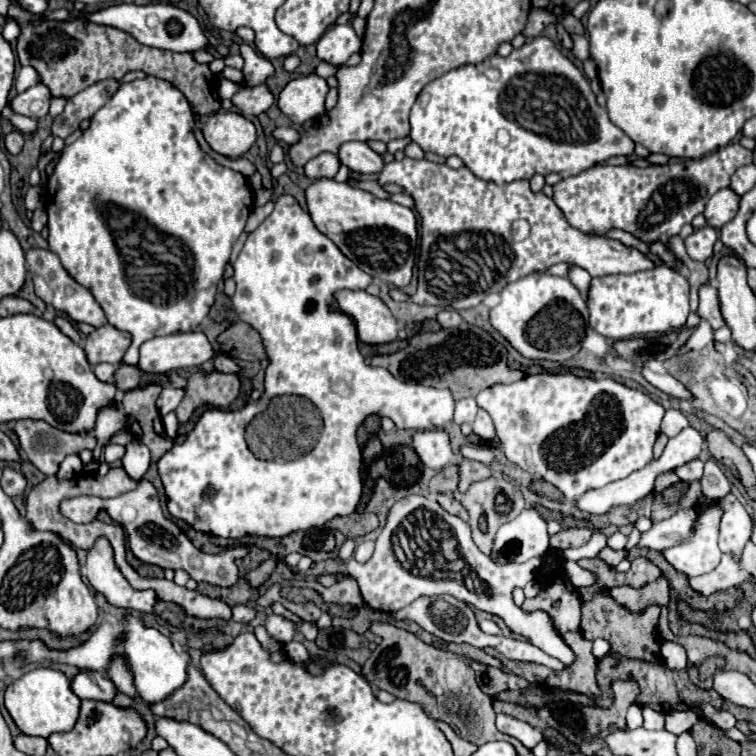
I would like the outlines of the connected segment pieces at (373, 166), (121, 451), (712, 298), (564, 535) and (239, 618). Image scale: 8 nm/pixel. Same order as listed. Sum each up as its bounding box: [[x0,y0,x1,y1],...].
[[339,142,385,176],[103,444,125,462],[697,284,725,330],[551,528,591,550],[233,606,257,624]]

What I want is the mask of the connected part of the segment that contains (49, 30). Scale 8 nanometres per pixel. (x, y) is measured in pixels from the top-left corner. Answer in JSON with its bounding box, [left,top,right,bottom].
[9,2,221,116]

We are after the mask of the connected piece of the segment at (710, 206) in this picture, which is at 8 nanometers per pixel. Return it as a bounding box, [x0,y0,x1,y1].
[703,188,741,228]

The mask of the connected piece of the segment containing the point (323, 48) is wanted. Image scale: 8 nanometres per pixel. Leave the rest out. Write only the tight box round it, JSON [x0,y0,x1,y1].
[317,24,361,66]

